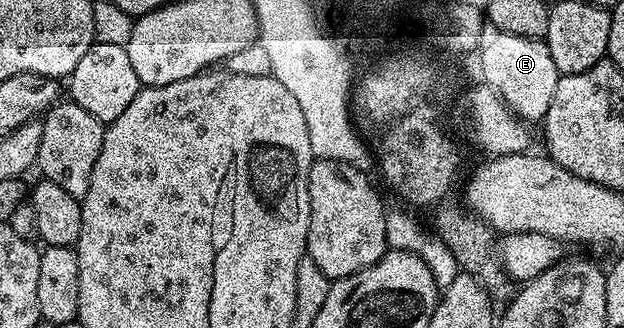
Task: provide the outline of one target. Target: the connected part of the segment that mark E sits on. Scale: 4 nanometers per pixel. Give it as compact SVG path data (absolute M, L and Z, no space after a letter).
M497 32L491 36L479 49L484 83L494 88L502 102L522 120L544 121L547 106L551 106L551 94L555 94L559 79L555 62L551 62L551 50L547 50L544 39L519 38L506 32Z

